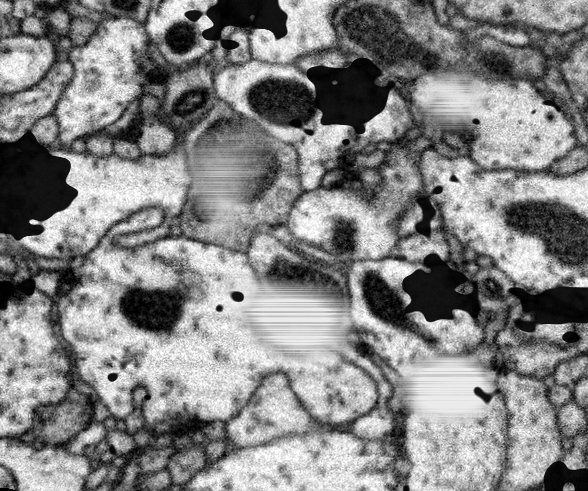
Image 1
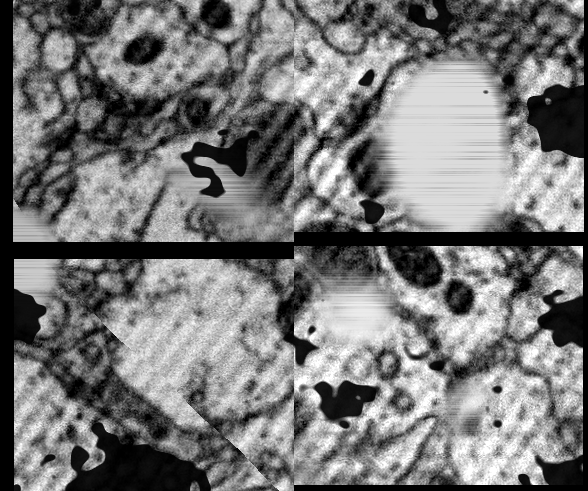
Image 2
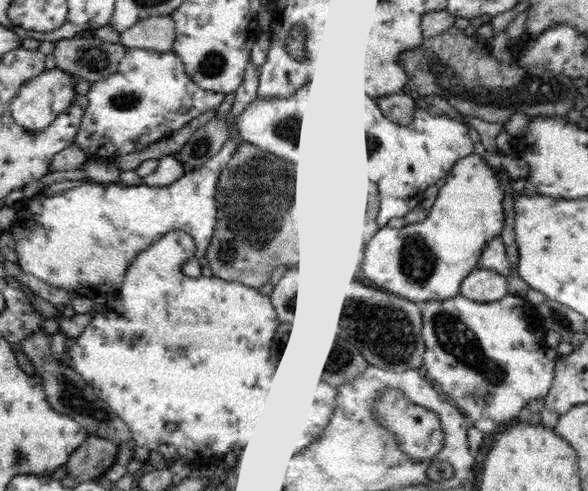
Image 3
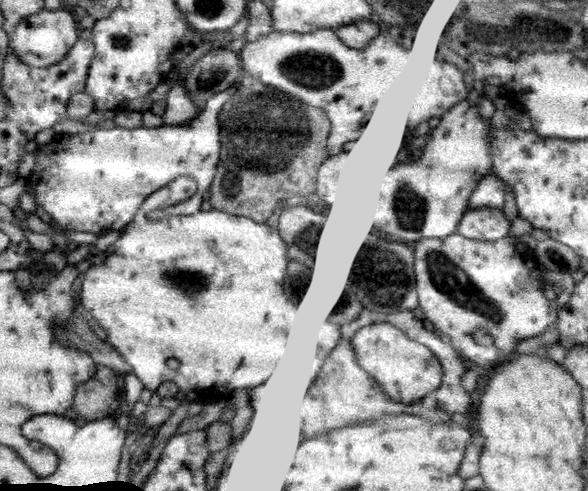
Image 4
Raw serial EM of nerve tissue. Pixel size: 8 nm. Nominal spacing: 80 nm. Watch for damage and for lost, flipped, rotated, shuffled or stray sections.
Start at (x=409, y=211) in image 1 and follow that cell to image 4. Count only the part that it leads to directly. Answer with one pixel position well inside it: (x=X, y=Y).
(x=490, y=192)

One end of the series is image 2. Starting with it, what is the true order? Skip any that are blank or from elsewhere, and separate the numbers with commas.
2, 3, 4, 1

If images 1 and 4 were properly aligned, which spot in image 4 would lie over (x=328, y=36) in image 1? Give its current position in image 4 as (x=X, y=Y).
(x=355, y=3)

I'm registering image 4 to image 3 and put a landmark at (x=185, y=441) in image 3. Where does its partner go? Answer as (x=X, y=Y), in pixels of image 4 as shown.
(x=189, y=377)

